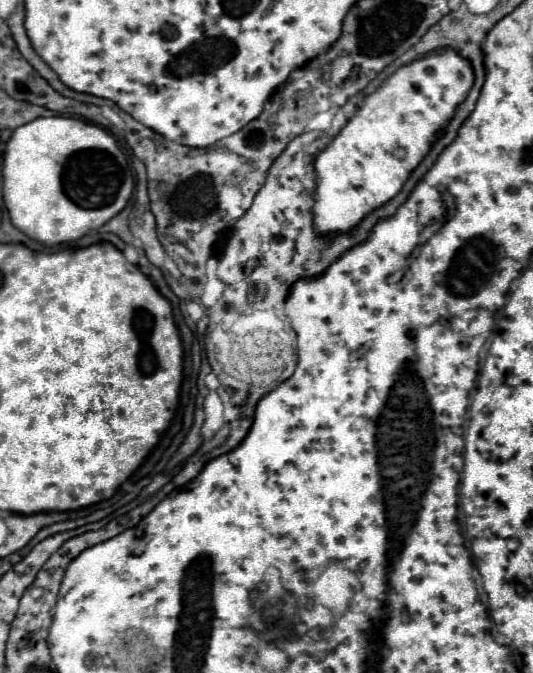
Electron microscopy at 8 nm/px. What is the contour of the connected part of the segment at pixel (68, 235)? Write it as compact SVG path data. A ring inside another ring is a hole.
M37 118L19 126L3 152L3 202L15 228L43 246L57 246L83 238L99 230L105 222L117 216L129 202L133 192L131 168L111 134L101 126L79 118Z

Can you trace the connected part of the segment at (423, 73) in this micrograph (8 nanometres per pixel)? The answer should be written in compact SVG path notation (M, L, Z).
M447 48L447 50L437 50L431 56L425 56L421 60L415 60L413 64L399 68L373 94L369 94L365 102L357 108L355 116L347 122L347 126L315 160L315 172L317 172L315 206L313 206L315 230L319 234L347 232L365 214L391 200L401 190L411 170L429 152L431 144L435 142L435 134L451 120L455 106L465 100L471 86L473 86L473 70L469 62L461 58L455 50Z

